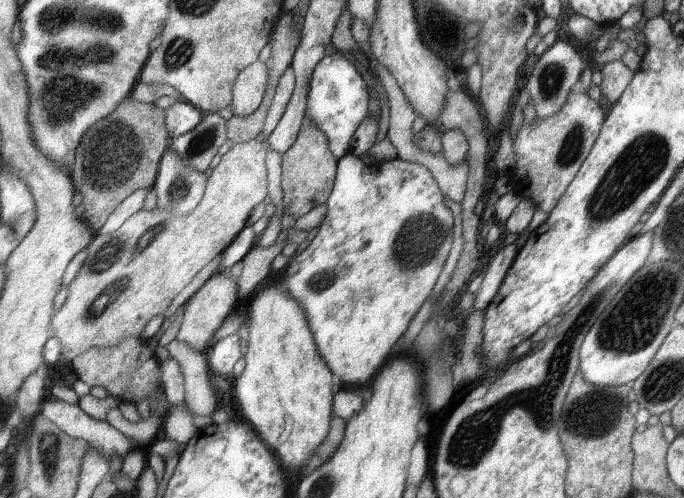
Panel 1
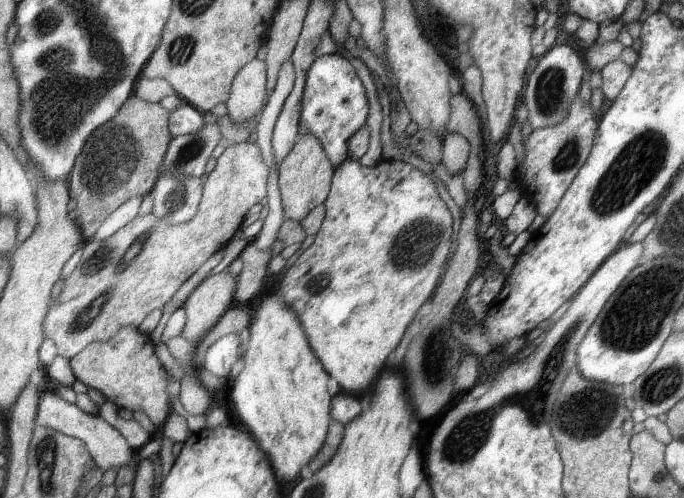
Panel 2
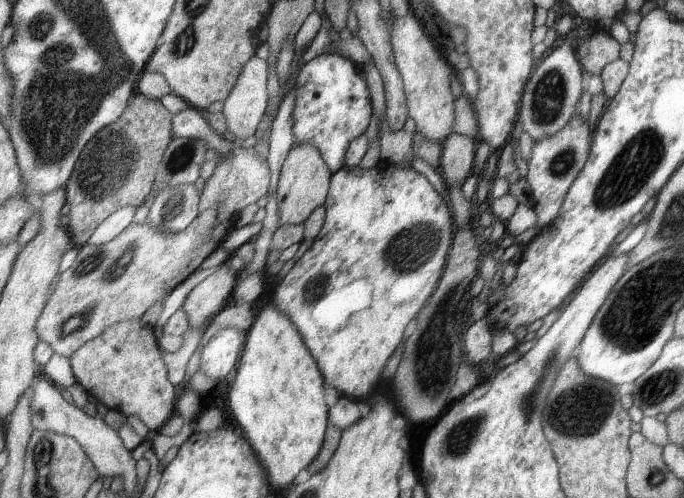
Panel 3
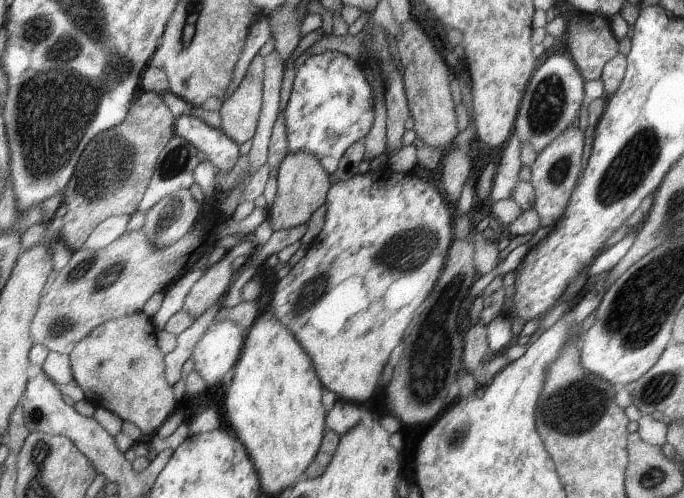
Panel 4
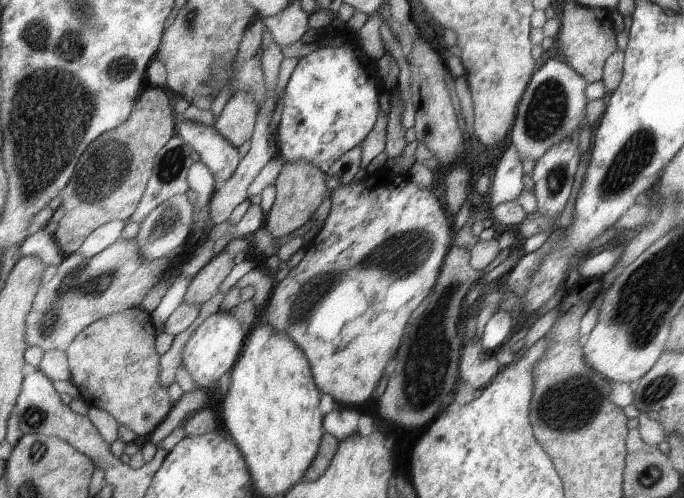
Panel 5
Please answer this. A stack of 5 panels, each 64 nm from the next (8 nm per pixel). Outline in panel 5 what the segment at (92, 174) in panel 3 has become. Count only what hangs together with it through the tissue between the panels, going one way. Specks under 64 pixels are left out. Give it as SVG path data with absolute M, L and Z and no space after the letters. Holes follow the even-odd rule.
M147 86L133 104L129 118L121 126L101 134L89 145L81 156L72 182L61 192L65 216L53 236L65 257L77 253L85 240L103 224L128 220L136 210L152 174L153 157L172 138L173 130L176 128L173 128L167 90Z

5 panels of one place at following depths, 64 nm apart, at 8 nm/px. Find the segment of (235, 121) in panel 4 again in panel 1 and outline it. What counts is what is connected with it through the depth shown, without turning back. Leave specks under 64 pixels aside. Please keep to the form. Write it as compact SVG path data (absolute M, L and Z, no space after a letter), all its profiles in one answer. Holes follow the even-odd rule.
M255 61L245 67L232 88L231 112L235 116L251 115L264 100L268 84L268 67Z

